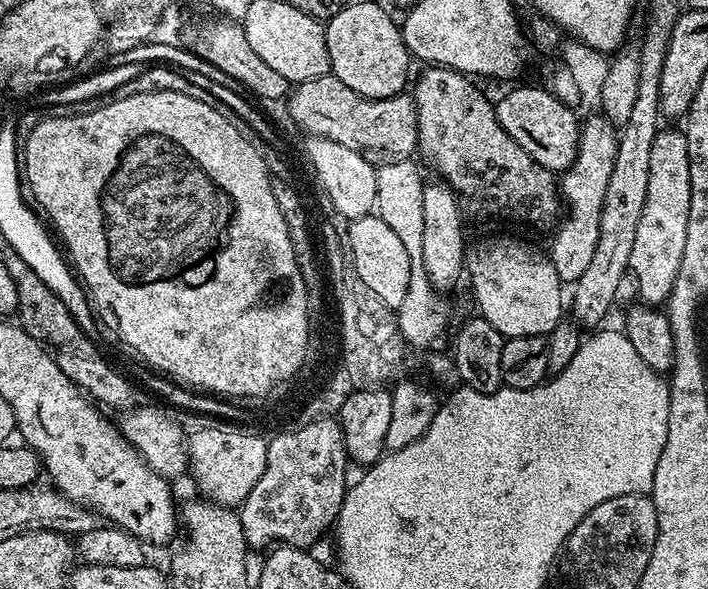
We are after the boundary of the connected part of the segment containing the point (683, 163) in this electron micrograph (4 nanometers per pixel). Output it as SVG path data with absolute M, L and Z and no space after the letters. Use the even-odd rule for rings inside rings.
M662 130L654 138L654 147L650 149L650 182L646 185L646 206L642 206L642 219L638 222L638 234L634 237L634 250L630 252L629 271L635 276L638 286L639 299L648 306L663 305L672 293L674 282L677 280L678 267L681 265L682 250L686 250L686 222L690 222L690 154L688 153L688 138L683 131L668 132Z

